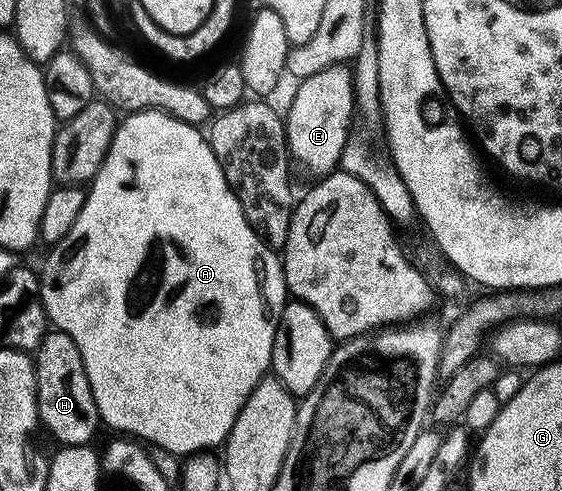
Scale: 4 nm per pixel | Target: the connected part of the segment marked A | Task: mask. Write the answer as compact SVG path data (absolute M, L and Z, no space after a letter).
M152 110L128 113L118 123L117 133L107 150L103 166L88 185L85 205L79 218L75 218L67 235L48 249L49 257L45 265L39 268L45 315L56 331L66 332L75 346L79 346L79 354L83 354L83 366L91 382L91 394L95 394L95 406L106 429L114 428L117 431L114 433L140 438L146 445L174 452L178 458L217 450L224 445L243 402L272 365L274 336L287 303L282 261L278 253L276 256L261 241L264 239L245 216L248 216L247 209L230 188L225 172L200 127L177 120L166 112Z

